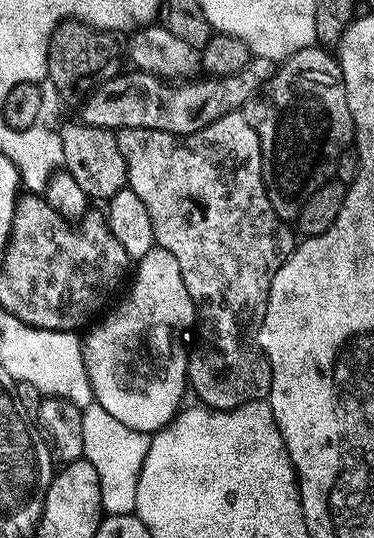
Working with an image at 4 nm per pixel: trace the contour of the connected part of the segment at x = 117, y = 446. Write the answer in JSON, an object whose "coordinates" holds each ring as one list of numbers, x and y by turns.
{"coordinates":[[104,411,104,420,96,424,96,458,89,458,99,480,101,509,107,515,131,515,136,508,138,474,149,449,151,435,123,425]]}

